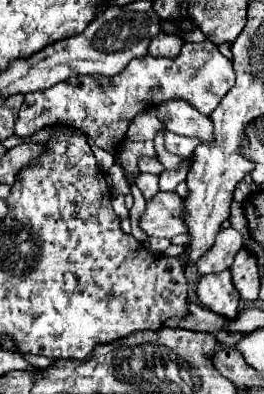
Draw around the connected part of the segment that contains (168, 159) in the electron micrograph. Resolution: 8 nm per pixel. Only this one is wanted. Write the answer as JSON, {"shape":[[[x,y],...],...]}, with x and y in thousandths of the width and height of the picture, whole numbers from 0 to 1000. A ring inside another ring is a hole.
{"shape":[[[598,338],[591,353],[583,353],[583,363],[591,363],[598,409],[621,419],[621,429],[674,429],[689,414],[720,414],[720,419],[727,419],[720,404],[689,404],[689,398],[674,398],[674,393],[629,388],[629,383],[621,383],[621,353],[614,353],[614,343],[621,343],[621,338]]]}

